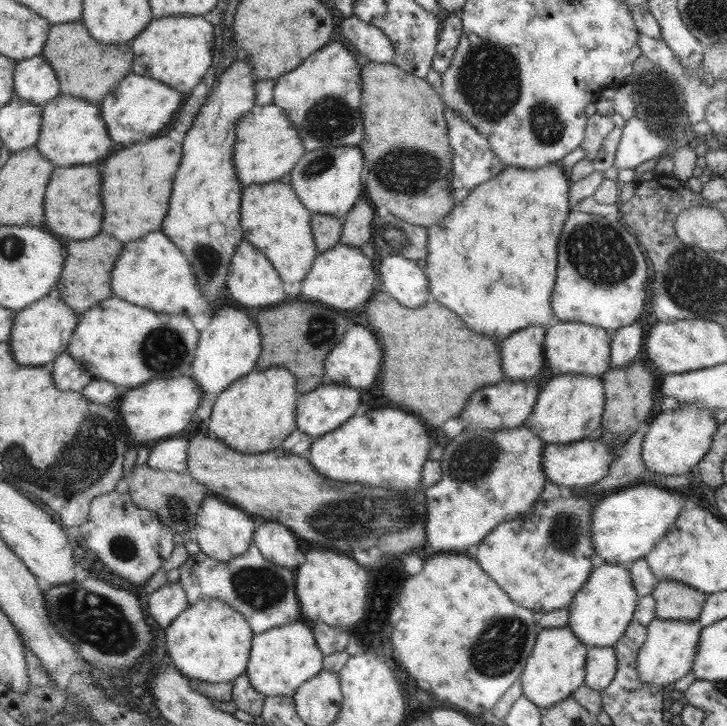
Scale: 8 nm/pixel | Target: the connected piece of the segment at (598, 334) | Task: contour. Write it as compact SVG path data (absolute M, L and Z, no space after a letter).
M562 321L545 330L545 364L552 372L552 377L561 374L588 374L601 377L610 369L611 348L609 336L612 330L590 326L580 322Z

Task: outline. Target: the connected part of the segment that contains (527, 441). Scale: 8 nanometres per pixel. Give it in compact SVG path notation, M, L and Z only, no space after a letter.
M526 427L508 430L464 430L444 448L440 460L442 478L434 486L422 489L426 497L428 520L426 520L426 548L434 552L464 552L473 544L480 544L502 522L524 516L538 500L547 478L542 466L542 454L547 444Z

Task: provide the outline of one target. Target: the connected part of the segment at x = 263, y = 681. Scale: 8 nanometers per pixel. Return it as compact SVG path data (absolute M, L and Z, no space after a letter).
M302 618L252 637L246 674L253 687L266 697L293 695L303 682L322 670L323 654L316 644L312 625Z

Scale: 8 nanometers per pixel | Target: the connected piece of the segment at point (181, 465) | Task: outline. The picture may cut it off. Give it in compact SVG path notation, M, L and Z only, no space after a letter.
M175 435L152 445L147 465L154 470L173 470L186 473L190 440Z

